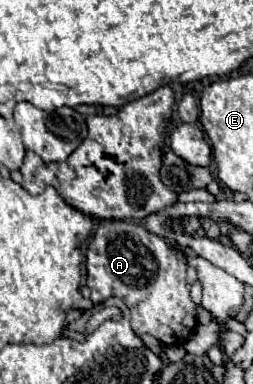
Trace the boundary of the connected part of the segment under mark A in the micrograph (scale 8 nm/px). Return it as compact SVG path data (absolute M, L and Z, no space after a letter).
M98 221L88 245L86 269L94 305L108 297L124 299L132 313L136 335L148 333L164 345L182 345L196 327L196 305L186 285L186 263L162 237L152 235L144 225L134 221Z

